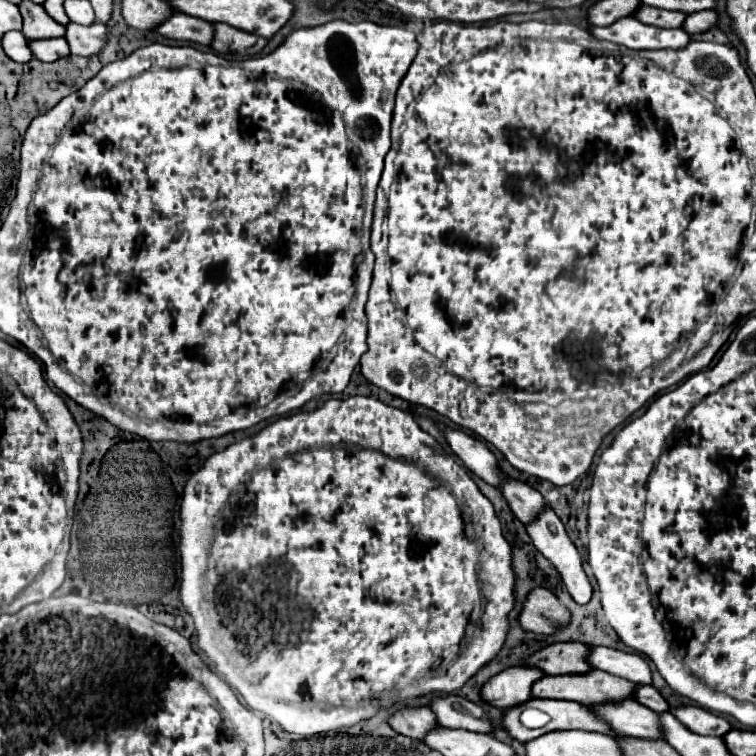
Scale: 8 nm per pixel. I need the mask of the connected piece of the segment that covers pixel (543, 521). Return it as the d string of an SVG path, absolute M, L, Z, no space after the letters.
M550 507L544 509L544 513L538 515L538 521L532 521L530 525L526 525L526 529L528 529L528 535L532 537L534 547L536 547L536 549L556 567L556 571L560 573L560 577L562 577L562 581L564 581L564 585L566 585L570 597L572 597L576 603L586 605L586 603L592 599L592 585L590 585L586 573L584 573L584 569L582 569L582 557L580 557L578 549L574 547L574 543L570 541L568 533L566 533L562 521L556 517L556 513L554 513Z

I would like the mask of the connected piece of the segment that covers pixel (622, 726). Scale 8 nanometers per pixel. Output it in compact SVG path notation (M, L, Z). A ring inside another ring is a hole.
M630 699L590 709L596 711L606 723L610 723L610 727L620 735L650 739L650 741L662 739L662 731L658 729L658 715L648 707L640 705L638 701Z

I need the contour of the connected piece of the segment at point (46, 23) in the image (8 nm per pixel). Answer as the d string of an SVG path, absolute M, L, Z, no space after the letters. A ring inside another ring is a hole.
M30 1L20 3L20 13L24 17L24 29L22 33L30 41L38 39L54 39L54 37L64 37L66 27L56 23L40 5L34 5Z

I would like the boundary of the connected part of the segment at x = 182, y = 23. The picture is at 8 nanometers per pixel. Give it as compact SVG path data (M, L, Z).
M174 13L156 31L168 39L190 41L190 43L208 45L208 47L210 47L210 41L214 41L214 23L208 23L198 17L190 17L186 13Z

